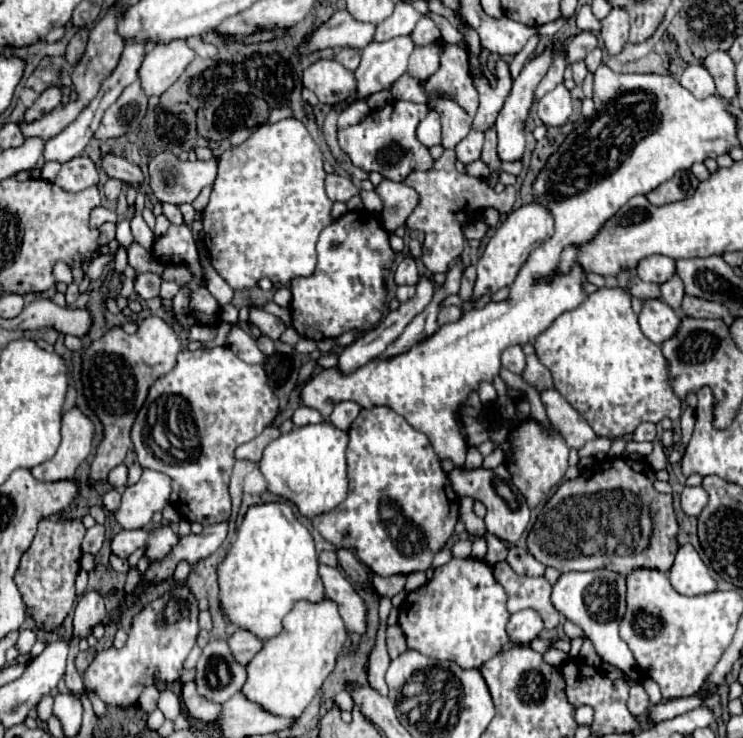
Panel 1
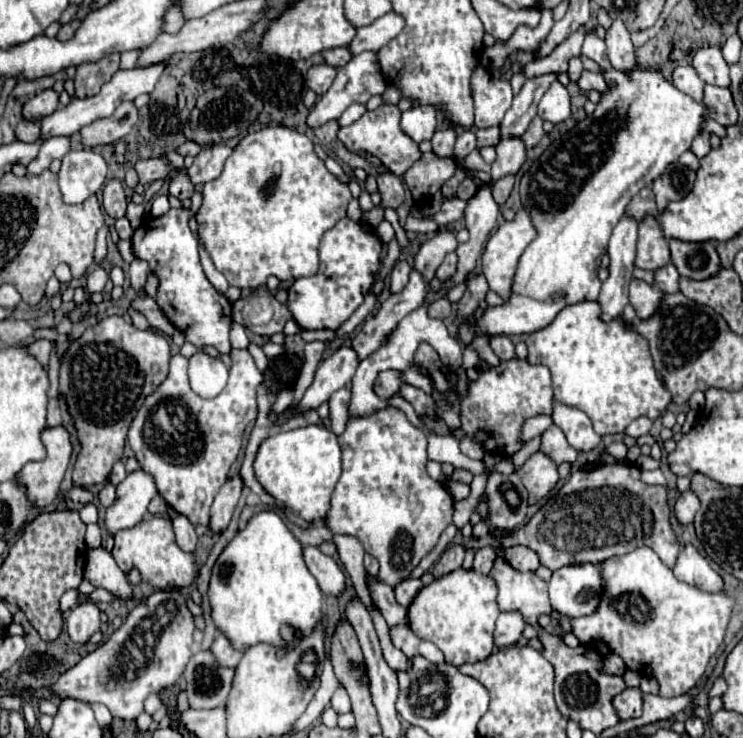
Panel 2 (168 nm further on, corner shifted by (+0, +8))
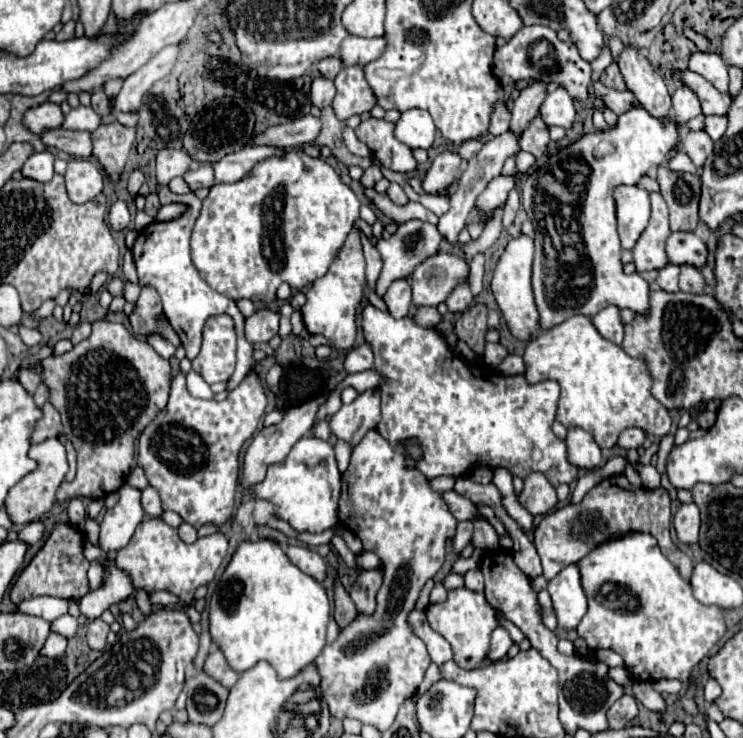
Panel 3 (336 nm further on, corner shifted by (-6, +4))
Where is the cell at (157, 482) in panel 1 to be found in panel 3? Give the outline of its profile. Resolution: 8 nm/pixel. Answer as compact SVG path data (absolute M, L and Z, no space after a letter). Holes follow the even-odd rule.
M123 483L119 489L119 503L109 509L101 523L99 545L103 551L117 551L129 543L137 525L143 521L141 491Z

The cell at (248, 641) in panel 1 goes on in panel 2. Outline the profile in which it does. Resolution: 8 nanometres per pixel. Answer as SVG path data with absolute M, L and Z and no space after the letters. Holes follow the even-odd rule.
M219 633L217 637L215 637L215 641L213 641L213 645L211 645L211 653L215 653L215 659L219 661L219 665L227 665L227 667L231 667L231 669L235 669L237 667L237 663L241 661L241 651L235 651L231 645L229 645L229 641L225 639L225 635L223 633Z

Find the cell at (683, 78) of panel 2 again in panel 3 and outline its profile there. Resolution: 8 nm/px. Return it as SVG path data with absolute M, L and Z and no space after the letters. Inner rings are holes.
M681 85L673 93L673 117L677 117L677 121L681 121L681 125L685 125L689 119L693 119L699 113L701 113L699 97L687 85Z

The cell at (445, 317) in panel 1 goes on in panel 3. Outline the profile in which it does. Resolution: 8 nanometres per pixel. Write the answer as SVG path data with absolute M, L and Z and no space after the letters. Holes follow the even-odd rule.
M421 307L413 311L413 321L421 327L435 327L441 321L441 313L437 307Z

